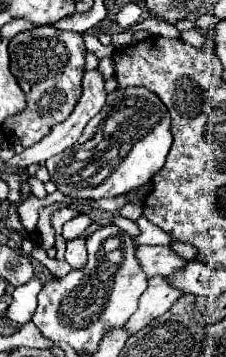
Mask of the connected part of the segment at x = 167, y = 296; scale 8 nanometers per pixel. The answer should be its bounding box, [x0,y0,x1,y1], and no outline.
[123,276,181,336]

